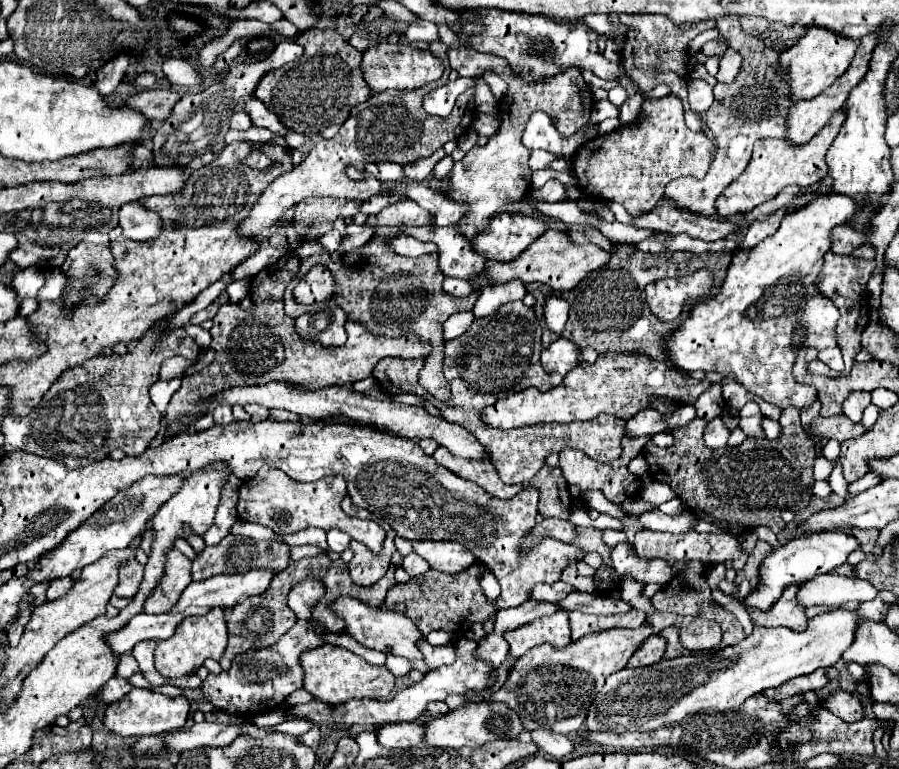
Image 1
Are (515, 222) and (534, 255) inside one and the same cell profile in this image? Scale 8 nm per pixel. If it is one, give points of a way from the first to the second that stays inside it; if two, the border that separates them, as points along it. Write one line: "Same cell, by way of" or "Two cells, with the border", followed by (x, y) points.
Two cells, with the border (488, 261), (510, 262), (517, 259), (548, 229)

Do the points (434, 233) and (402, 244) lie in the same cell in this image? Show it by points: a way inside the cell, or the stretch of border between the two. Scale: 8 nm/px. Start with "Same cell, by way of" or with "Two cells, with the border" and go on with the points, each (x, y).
Two cells, with the border (397, 227), (402, 233), (405, 233), (406, 235), (414, 236), (416, 239), (425, 242), (436, 243), (439, 249), (438, 253)

